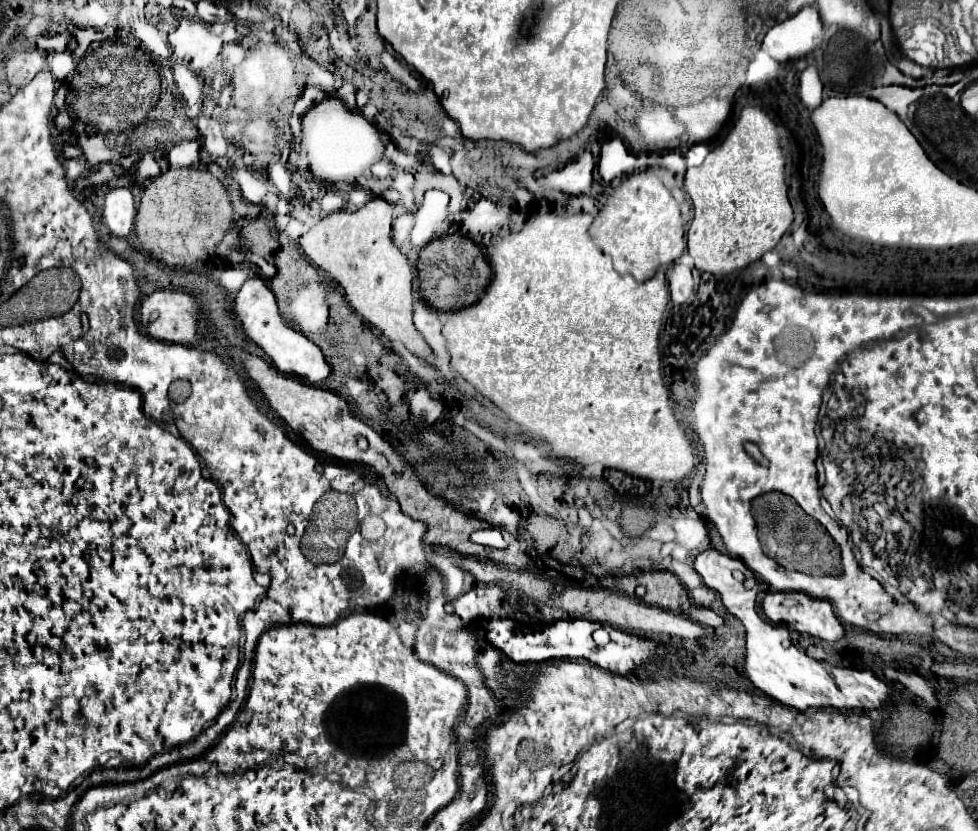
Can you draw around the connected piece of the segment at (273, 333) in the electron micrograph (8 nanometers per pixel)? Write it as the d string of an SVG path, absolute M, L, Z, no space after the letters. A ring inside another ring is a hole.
M250 276L242 284L234 300L234 312L242 320L248 338L252 338L272 358L272 362L280 372L298 376L302 382L316 384L316 386L330 376L330 366L324 354L320 352L320 348L314 342L310 342L306 336L302 336L302 332L298 332L296 328L292 328L280 318L274 294L268 290L268 286L262 282L260 276Z

